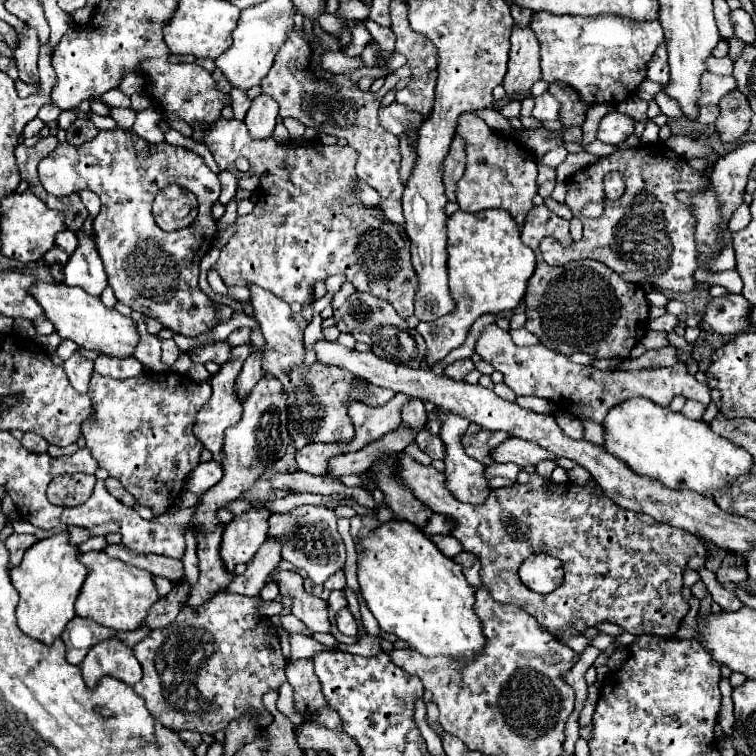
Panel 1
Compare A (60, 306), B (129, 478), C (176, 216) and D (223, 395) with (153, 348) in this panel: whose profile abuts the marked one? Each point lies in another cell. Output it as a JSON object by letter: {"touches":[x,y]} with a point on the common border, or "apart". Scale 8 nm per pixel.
{"A":{"touches":[139,337]},"B":{"touches":[157,371]},"C":"apart","D":"apart"}

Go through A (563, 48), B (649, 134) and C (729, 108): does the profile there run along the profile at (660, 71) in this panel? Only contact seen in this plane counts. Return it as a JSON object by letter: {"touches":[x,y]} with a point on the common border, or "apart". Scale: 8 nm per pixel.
{"A":{"touches":[651,58]},"B":"apart","C":"apart"}

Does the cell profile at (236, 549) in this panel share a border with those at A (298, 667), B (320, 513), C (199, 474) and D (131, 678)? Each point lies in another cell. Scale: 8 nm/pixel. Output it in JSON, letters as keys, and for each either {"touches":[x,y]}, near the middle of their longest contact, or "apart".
{"A":"apart","B":{"touches":[268,526]},"C":"apart","D":"apart"}

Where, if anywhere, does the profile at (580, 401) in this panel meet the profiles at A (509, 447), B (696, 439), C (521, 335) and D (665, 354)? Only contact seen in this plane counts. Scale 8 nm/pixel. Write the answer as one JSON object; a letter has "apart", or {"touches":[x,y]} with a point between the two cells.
{"A":"apart","B":{"touches":[630,399]},"C":{"touches":[520,345]},"D":{"touches":[646,368]}}

